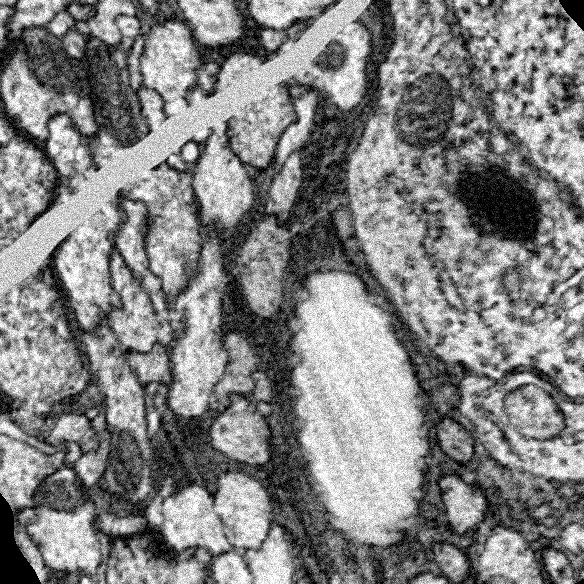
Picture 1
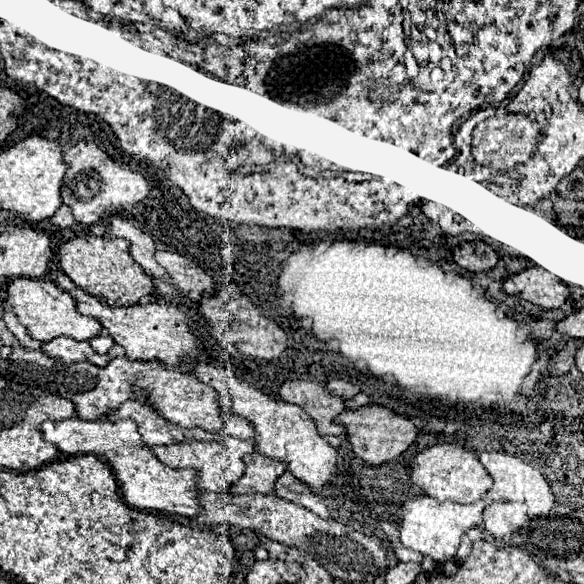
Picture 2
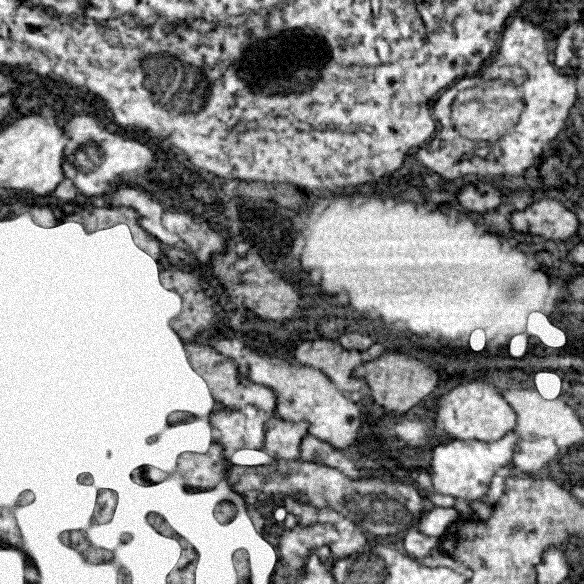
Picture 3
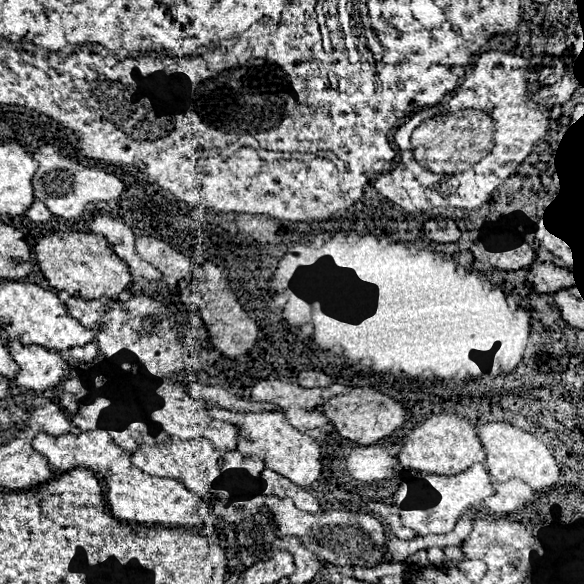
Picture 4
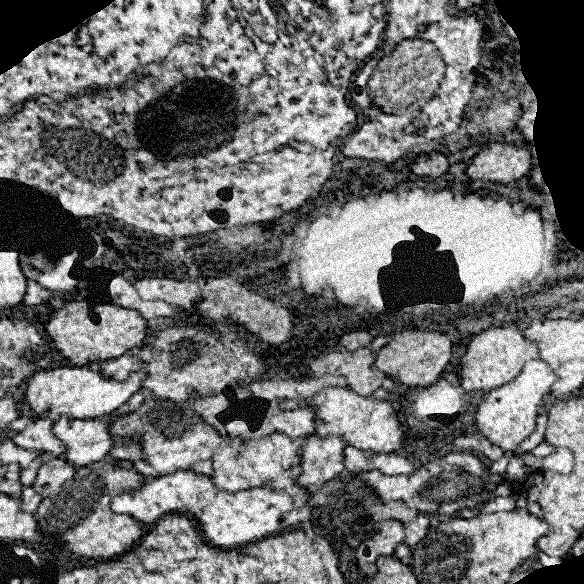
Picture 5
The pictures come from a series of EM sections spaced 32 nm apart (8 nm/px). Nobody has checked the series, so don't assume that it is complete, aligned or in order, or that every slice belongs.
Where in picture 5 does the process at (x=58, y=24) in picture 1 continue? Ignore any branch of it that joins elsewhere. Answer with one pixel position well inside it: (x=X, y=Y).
(x=31, y=501)

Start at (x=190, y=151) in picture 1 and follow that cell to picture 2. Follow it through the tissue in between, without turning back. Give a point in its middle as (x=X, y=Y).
(x=101, y=344)

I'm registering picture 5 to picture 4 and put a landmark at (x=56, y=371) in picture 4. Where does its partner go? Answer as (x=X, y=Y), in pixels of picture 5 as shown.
(x=109, y=436)

